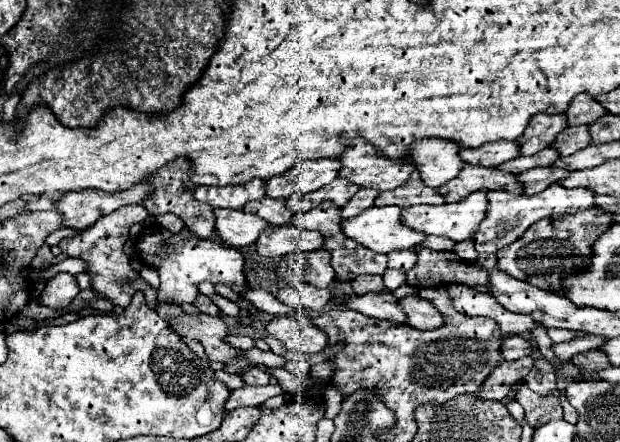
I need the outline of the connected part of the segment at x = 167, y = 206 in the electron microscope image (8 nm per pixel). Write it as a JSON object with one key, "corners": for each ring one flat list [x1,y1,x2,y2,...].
{"corners":[[180,157,172,163,168,163,168,167,162,167,158,171,158,175,150,177,148,183,154,185,154,193,144,199,144,207,148,209,148,213,152,215,160,215,160,213,174,213,178,215,186,227,196,233,202,239,208,239,212,235,212,231,216,229,216,217,214,217,214,209,208,203,200,203,194,199,194,191,196,191,196,183,192,183,190,179,192,175,192,163,186,157]]}

